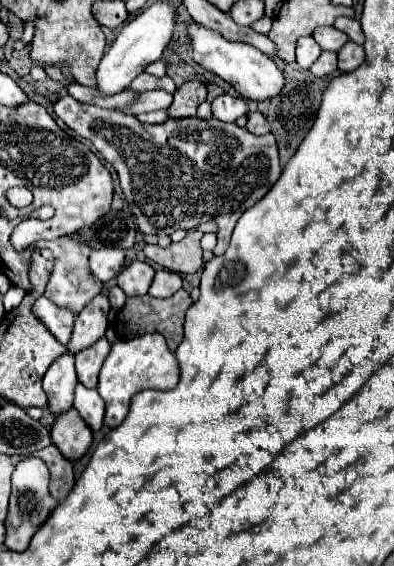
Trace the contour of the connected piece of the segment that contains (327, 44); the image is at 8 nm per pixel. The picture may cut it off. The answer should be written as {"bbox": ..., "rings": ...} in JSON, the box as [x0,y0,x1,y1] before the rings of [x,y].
{"bbox":[312,26,348,52],"rings":[[[320,26],[312,32],[312,36],[322,50],[330,50],[330,52],[338,52],[348,42],[348,36],[336,30],[334,26]]]}

